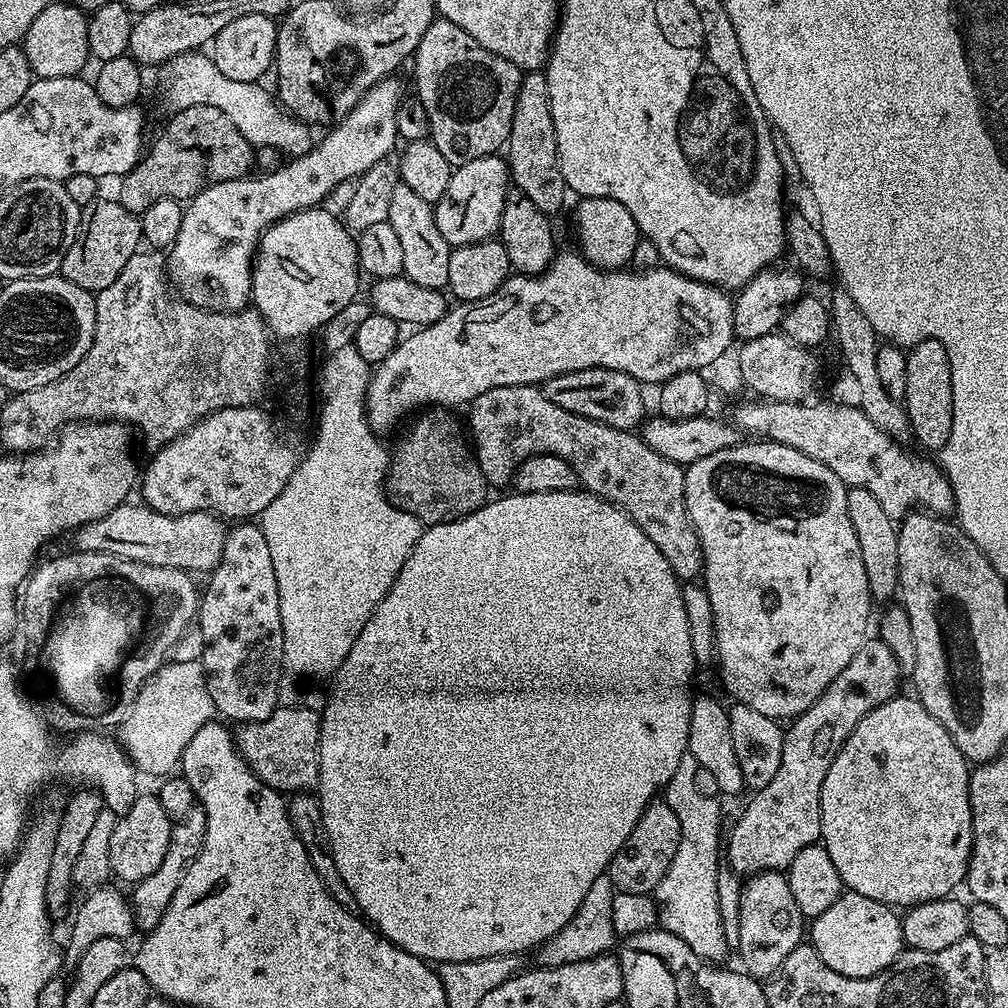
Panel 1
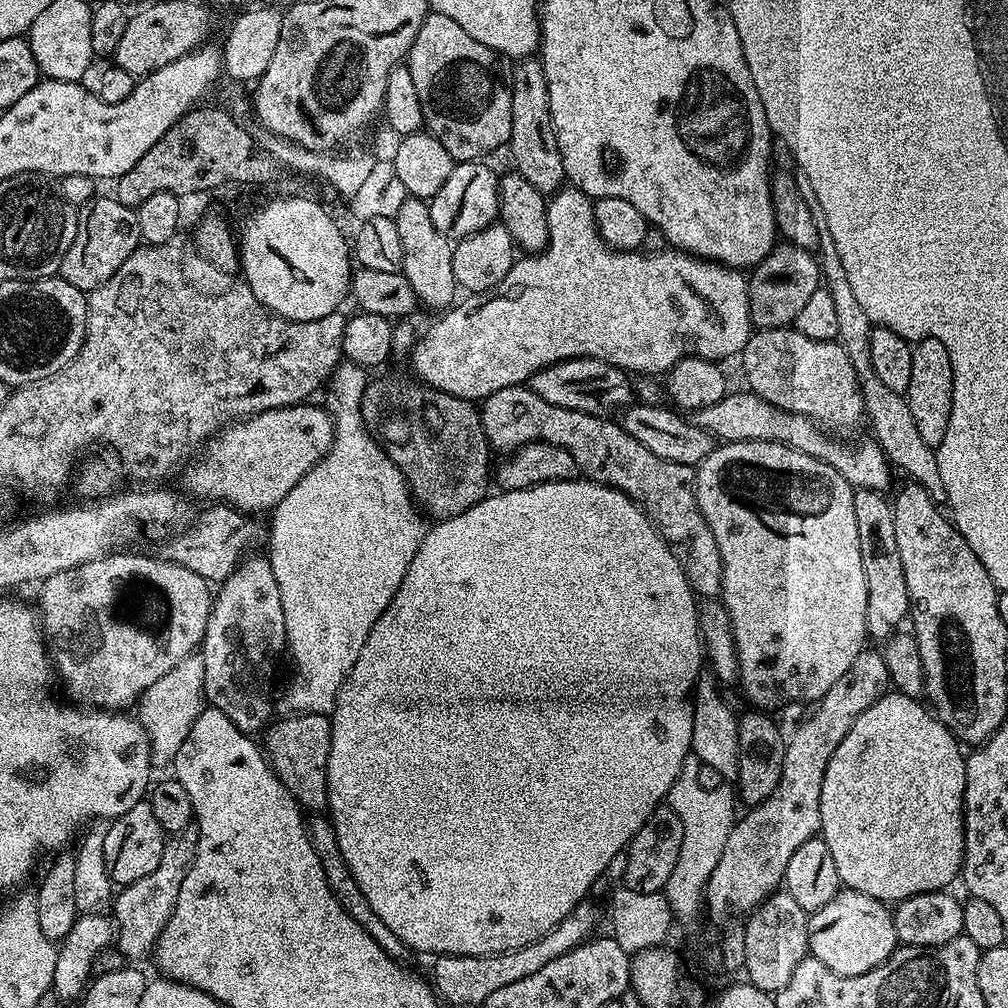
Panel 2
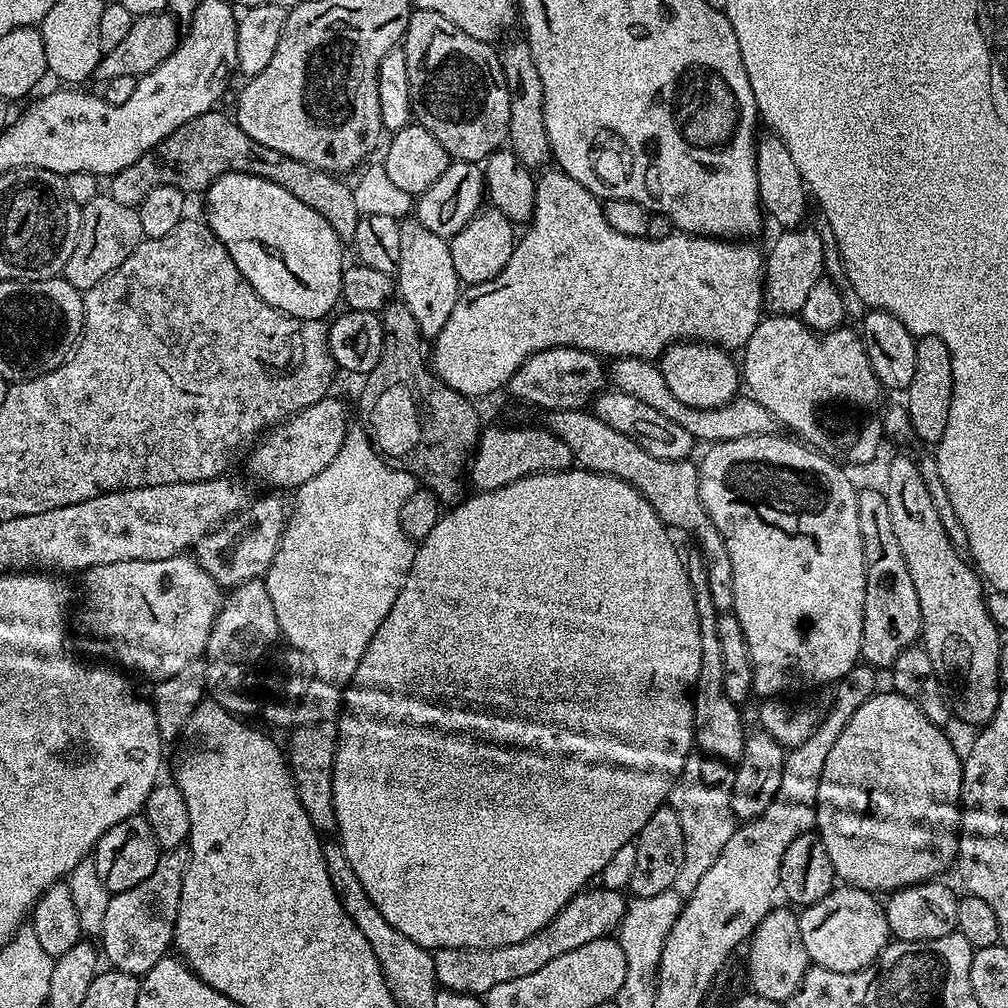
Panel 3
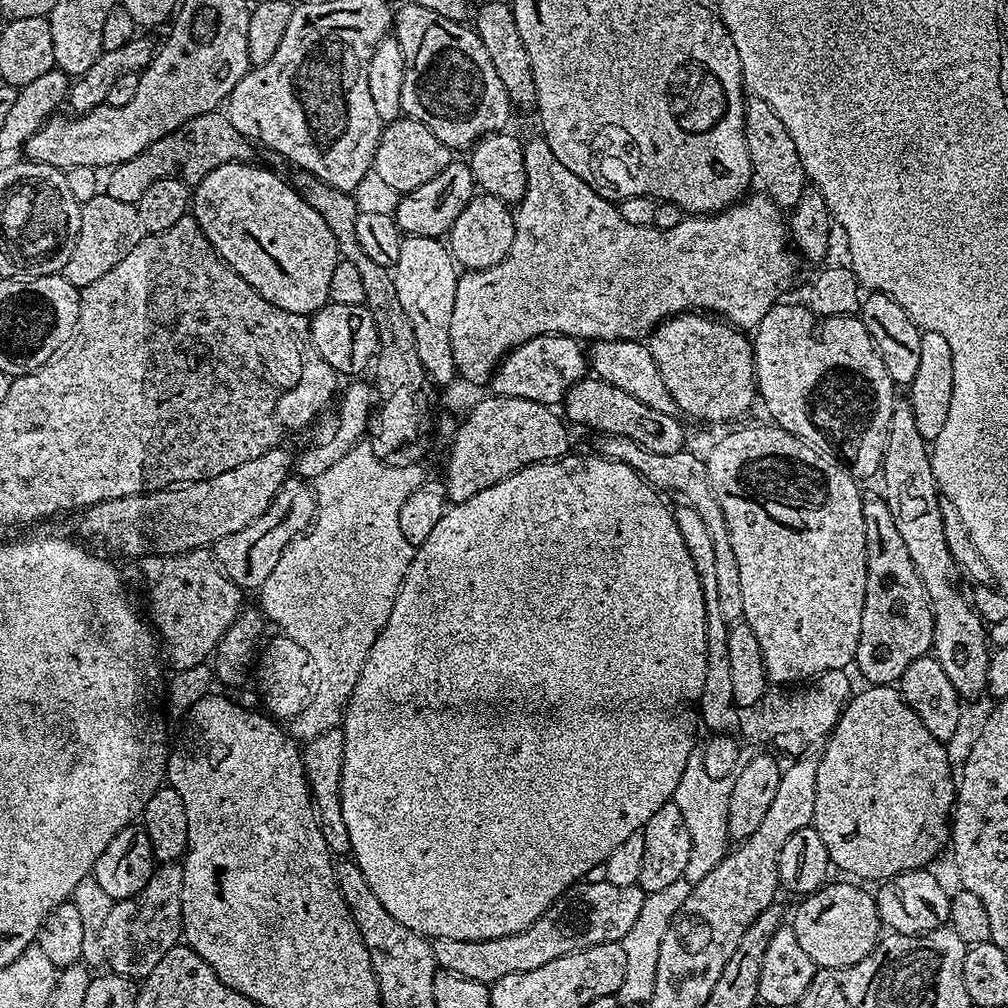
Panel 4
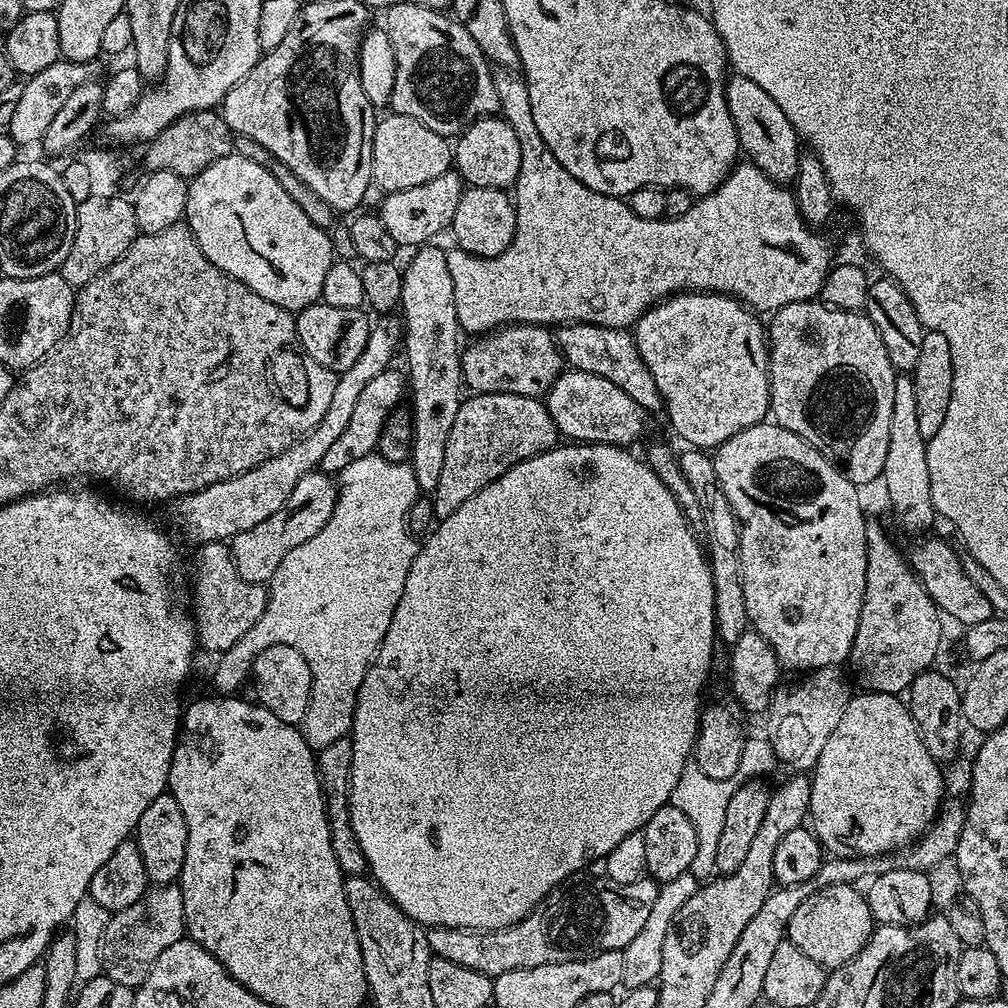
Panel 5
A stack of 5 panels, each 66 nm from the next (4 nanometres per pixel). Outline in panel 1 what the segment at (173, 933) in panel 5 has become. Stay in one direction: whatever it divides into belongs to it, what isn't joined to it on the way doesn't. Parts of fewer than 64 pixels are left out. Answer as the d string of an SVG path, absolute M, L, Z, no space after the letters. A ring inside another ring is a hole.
M197 806L174 821L170 834L170 847L162 857L162 866L158 866L158 870L150 874L150 878L142 878L131 889L132 919L139 931L141 928L141 933L146 934L151 928L158 926L162 914L166 914L166 906L170 906L170 898L174 898L174 890L178 890L180 880L202 850L202 842L206 838L207 817L203 808Z

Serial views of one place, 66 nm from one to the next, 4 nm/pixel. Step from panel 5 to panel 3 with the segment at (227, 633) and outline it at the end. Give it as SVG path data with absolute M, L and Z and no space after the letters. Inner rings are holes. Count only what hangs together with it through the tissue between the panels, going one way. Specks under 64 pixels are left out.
M181 554L158 562L110 562L87 569L83 576L84 610L80 618L90 635L108 643L117 665L125 664L120 666L133 668L151 682L159 682L186 670L186 666L203 657L210 642L210 630L222 607L222 589L191 555Z

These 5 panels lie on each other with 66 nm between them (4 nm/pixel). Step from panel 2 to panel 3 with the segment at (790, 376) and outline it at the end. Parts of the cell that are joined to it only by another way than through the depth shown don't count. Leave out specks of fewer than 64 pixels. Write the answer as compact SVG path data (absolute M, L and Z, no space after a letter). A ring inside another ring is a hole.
M768 314L761 319L760 325L750 334L750 338L744 343L742 349L744 355L744 364L742 360L742 384L746 389L747 395L753 400L758 401L775 418L777 425L789 428L789 433L795 434L803 443L813 447L822 455L827 456L829 460L835 460L841 466L848 464L868 464L880 452L880 440L885 439L884 422L882 419L882 403L880 404L880 395L882 389L874 370L870 366L870 358L866 356L864 342L859 331L848 329L848 326L841 326L833 329L832 332L816 332L804 324L799 315L775 315Z

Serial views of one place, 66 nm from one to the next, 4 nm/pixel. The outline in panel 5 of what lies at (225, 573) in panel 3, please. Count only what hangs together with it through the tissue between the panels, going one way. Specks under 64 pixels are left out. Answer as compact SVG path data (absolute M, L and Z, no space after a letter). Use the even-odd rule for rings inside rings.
M319 470L306 474L294 485L294 494L286 498L282 510L278 514L270 514L266 522L258 522L258 526L250 526L250 530L242 530L242 534L232 537L230 551L232 561L236 564L238 574L246 578L246 582L267 585L274 570L294 550L294 546L302 546L302 542L310 542L326 522L330 522L330 514L334 514L338 484L329 473Z

